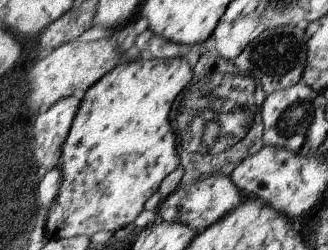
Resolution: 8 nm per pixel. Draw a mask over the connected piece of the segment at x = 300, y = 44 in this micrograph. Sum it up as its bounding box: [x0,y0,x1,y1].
[233,25,307,96]

